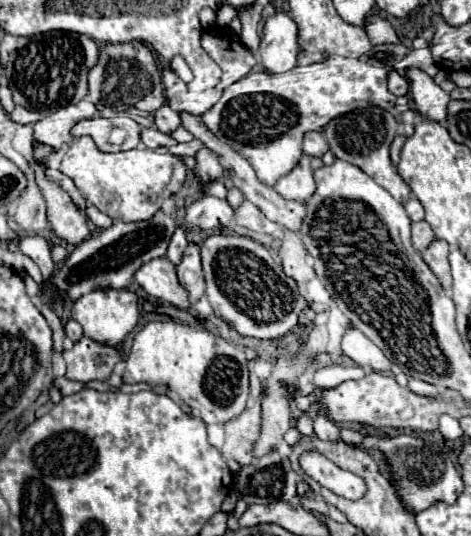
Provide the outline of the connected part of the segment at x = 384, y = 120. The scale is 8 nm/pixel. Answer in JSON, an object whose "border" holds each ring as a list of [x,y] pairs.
{"border":[[[368,107],[368,109],[360,109],[360,111],[352,111],[346,115],[340,115],[336,119],[332,119],[326,127],[324,127],[324,135],[328,139],[330,151],[346,161],[352,163],[356,167],[360,167],[366,175],[370,175],[378,185],[382,185],[396,201],[406,203],[410,199],[410,187],[406,185],[406,181],[398,175],[396,167],[390,161],[390,143],[398,133],[398,123],[396,119],[380,109],[380,107]]]}

